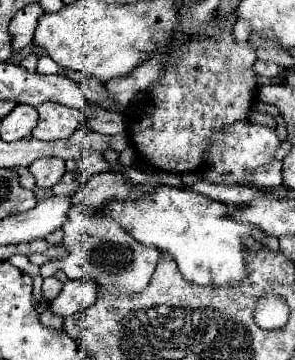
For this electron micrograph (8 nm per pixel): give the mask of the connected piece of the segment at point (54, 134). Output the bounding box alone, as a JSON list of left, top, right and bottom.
[33,103,85,141]

